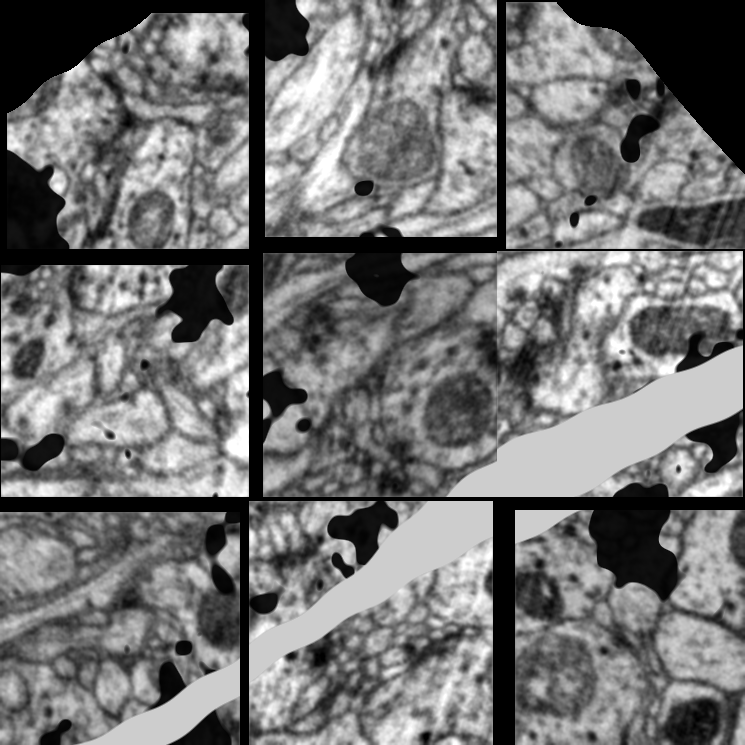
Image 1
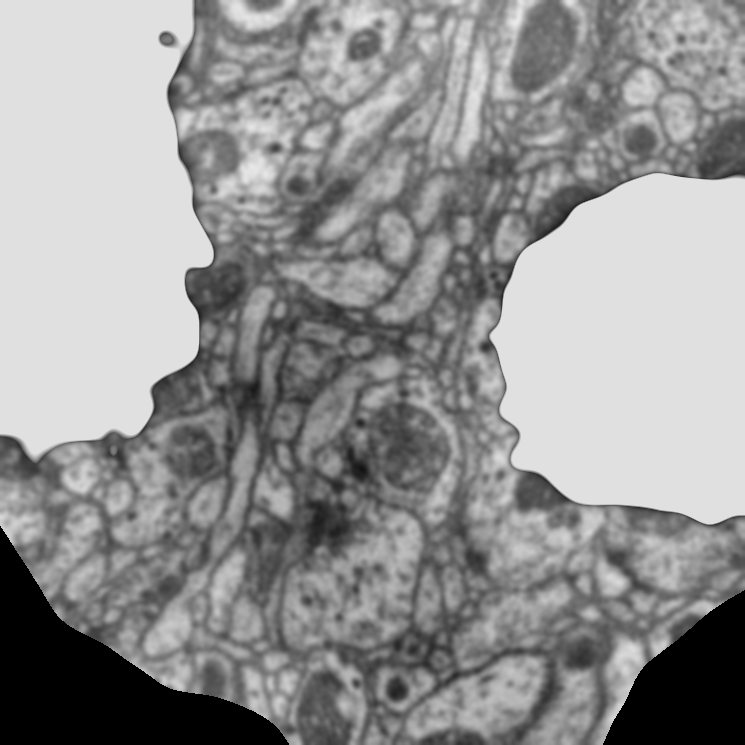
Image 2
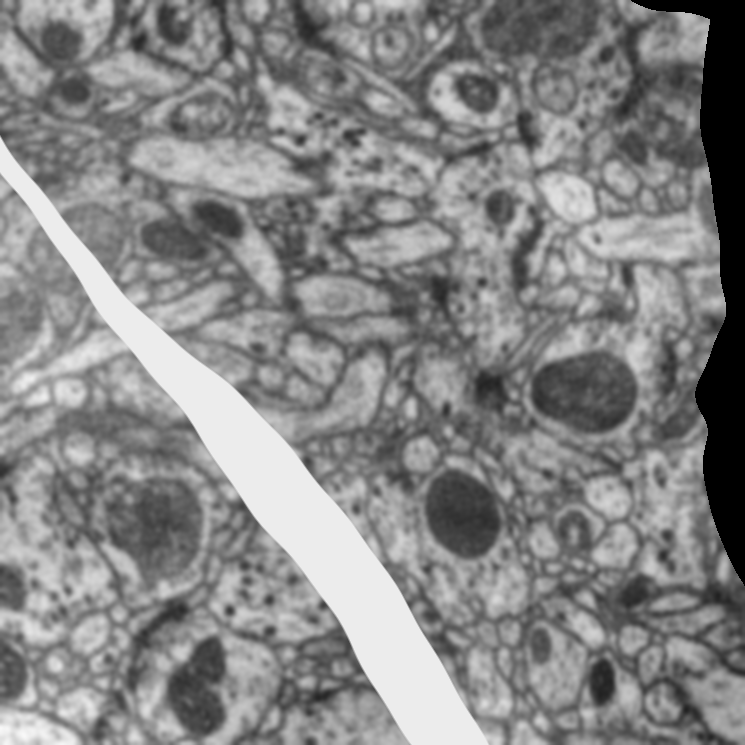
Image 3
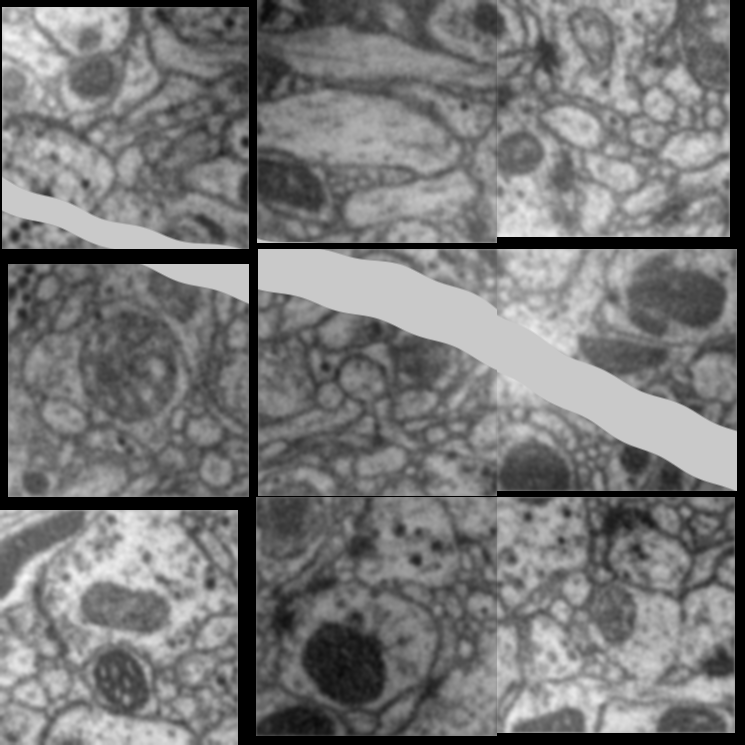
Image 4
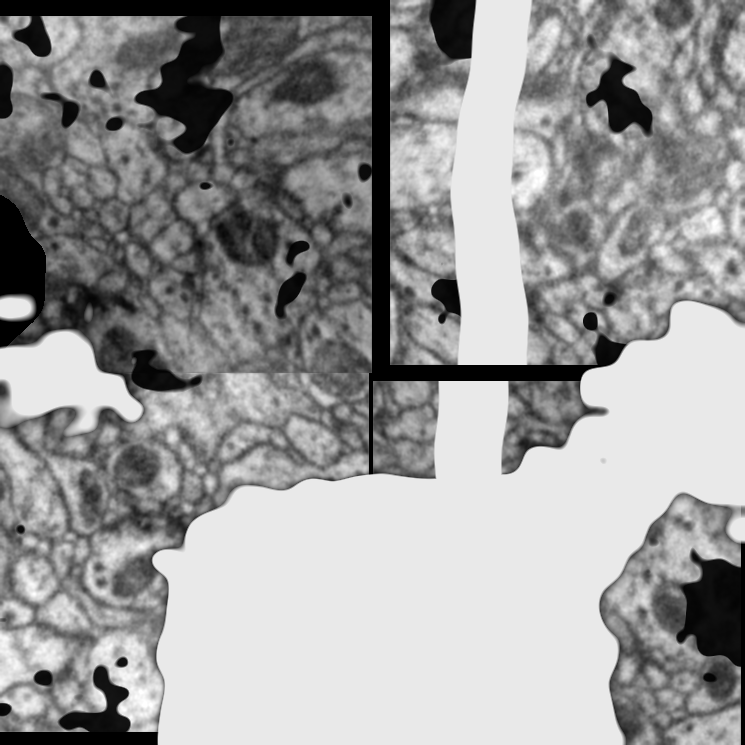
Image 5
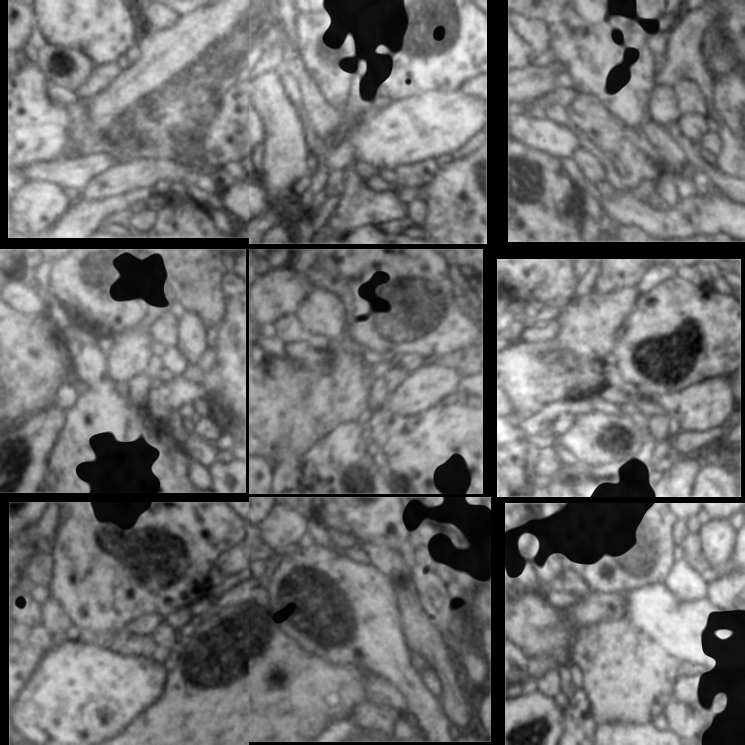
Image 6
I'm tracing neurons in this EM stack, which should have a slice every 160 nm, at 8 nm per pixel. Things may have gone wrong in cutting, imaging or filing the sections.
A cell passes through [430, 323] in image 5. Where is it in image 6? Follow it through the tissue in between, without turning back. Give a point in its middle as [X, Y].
[281, 292]

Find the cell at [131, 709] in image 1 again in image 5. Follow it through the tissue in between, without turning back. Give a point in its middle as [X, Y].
[38, 505]

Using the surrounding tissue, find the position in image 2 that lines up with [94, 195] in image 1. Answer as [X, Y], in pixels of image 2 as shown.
[194, 89]

